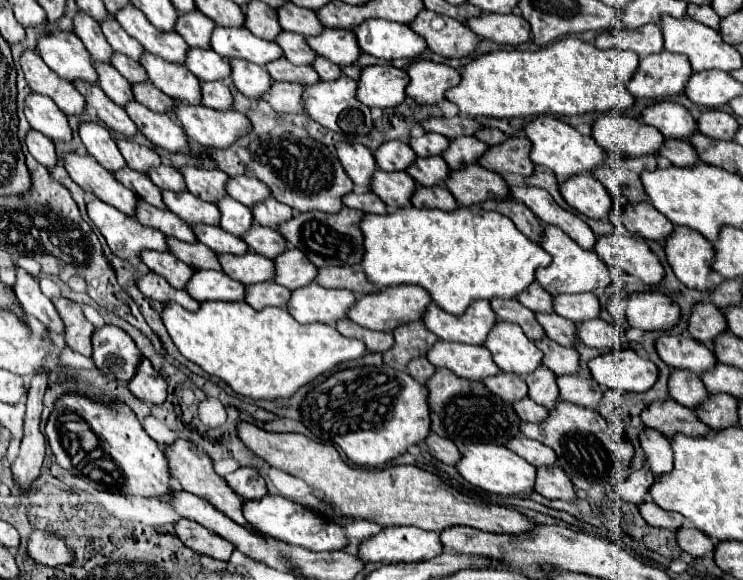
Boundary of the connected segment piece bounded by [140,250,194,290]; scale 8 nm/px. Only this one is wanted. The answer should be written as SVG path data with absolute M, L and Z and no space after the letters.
M144 250L142 252L142 262L156 274L160 274L162 278L166 278L174 288L184 290L188 280L192 278L194 270L188 264L182 264L180 260L176 260L176 256L168 254L168 252L152 252L152 250Z

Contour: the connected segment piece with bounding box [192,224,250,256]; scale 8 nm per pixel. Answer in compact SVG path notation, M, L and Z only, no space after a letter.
M196 224L196 226L192 226L192 230L196 232L196 238L202 244L206 244L208 248L212 248L216 254L238 254L238 256L242 256L250 250L242 238L232 236L230 232L224 232L220 226Z

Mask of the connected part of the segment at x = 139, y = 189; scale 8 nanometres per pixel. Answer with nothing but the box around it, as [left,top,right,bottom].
[114,168,166,210]

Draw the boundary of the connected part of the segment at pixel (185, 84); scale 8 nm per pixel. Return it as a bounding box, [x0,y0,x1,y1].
[140,54,202,104]

